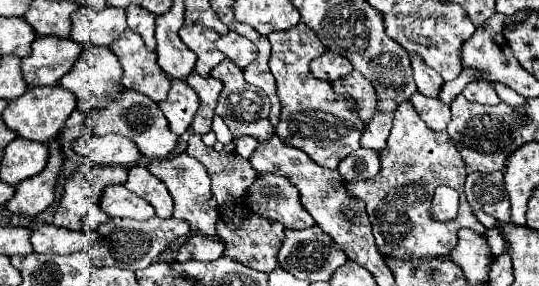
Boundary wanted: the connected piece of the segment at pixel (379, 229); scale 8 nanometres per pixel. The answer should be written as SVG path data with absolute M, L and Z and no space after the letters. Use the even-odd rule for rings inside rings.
M410 101L400 103L394 113L394 127L388 137L388 147L380 153L380 165L382 167L376 177L368 181L348 181L346 191L366 203L376 247L382 257L404 261L444 257L456 247L456 233L462 227L470 227L484 235L486 227L476 221L464 195L466 171L460 153L450 143L448 133L434 133L422 123ZM440 185L448 185L460 195L458 215L452 221L432 219L432 199Z

